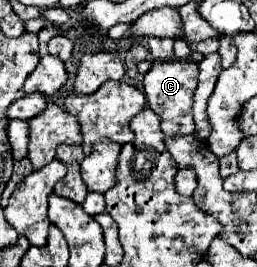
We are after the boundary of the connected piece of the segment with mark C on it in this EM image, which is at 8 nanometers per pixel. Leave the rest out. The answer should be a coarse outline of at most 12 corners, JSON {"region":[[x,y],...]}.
{"region":[[154,63],[142,81],[168,137],[194,133],[198,63]]}

